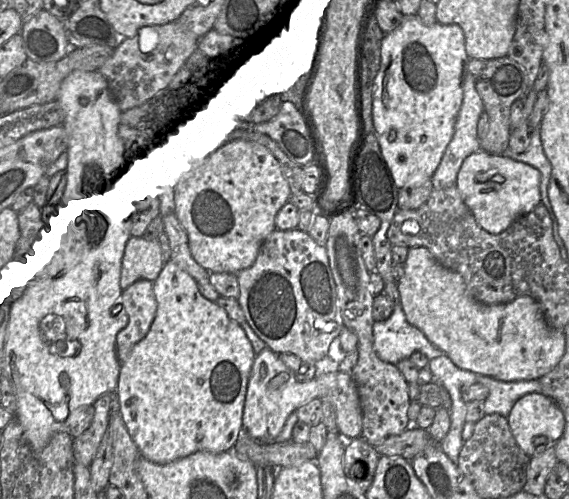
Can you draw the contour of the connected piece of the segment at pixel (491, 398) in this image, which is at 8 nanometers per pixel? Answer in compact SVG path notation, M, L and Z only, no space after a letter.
M477 374L477 382L489 390L489 394L484 400L485 414L499 414L507 419L514 404L522 396L529 393L542 393L538 379L504 382Z

